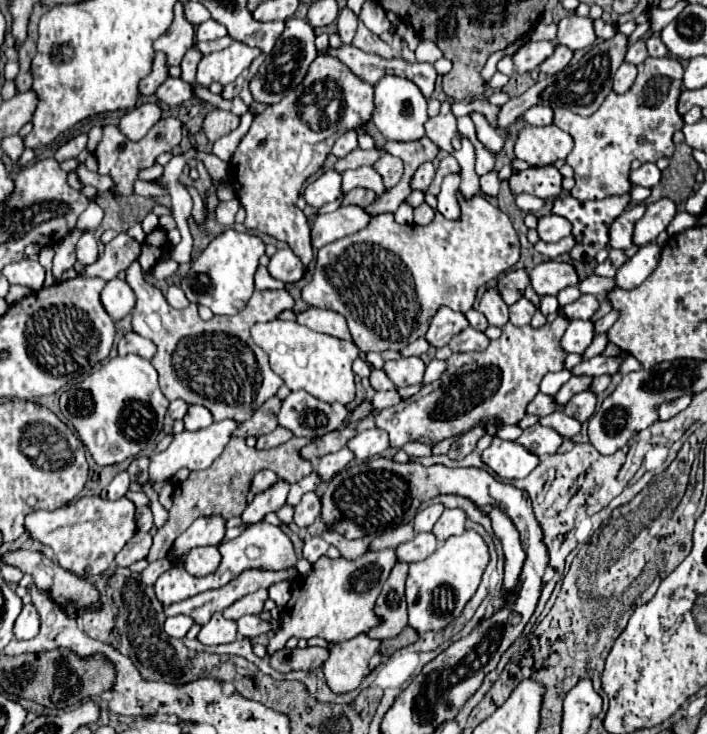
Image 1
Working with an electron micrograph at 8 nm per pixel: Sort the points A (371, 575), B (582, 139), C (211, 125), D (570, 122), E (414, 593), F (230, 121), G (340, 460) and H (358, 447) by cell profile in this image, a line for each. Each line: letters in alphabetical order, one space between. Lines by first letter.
A
B D
C F
E
G
H

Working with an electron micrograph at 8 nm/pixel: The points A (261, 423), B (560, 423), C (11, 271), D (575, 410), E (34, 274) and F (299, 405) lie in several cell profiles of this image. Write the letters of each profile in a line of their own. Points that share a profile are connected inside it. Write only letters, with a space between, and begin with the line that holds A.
A
B
C E
D
F

